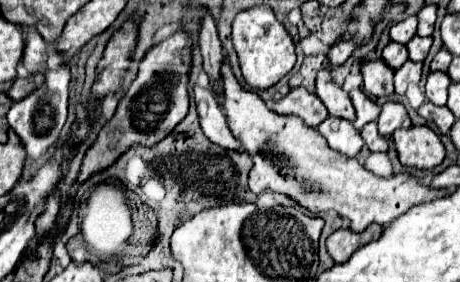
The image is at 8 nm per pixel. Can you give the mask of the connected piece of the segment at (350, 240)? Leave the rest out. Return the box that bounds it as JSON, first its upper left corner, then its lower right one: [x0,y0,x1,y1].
[326,224,382,264]

